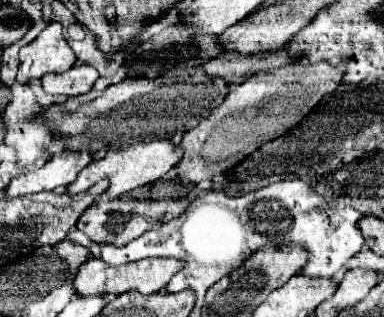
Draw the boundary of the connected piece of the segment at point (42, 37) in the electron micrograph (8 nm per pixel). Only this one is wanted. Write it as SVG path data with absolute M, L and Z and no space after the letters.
M50 23L32 43L20 49L20 71L16 81L28 83L46 73L64 73L74 61L76 55L62 37L62 25Z

